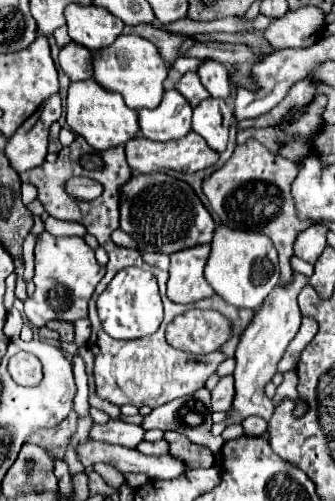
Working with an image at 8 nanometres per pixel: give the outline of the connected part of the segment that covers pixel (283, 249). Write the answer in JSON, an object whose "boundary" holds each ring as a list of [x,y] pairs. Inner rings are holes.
{"boundary":[[[248,140],[246,144],[236,146],[232,158],[222,168],[212,172],[202,184],[212,210],[220,216],[224,226],[248,232],[262,232],[274,242],[282,264],[280,280],[292,278],[290,258],[294,256],[294,240],[298,232],[310,226],[310,222],[298,222],[298,216],[294,214],[294,200],[290,196],[290,182],[294,180],[294,174],[296,164],[292,160],[270,152],[264,144],[256,140]]]}

